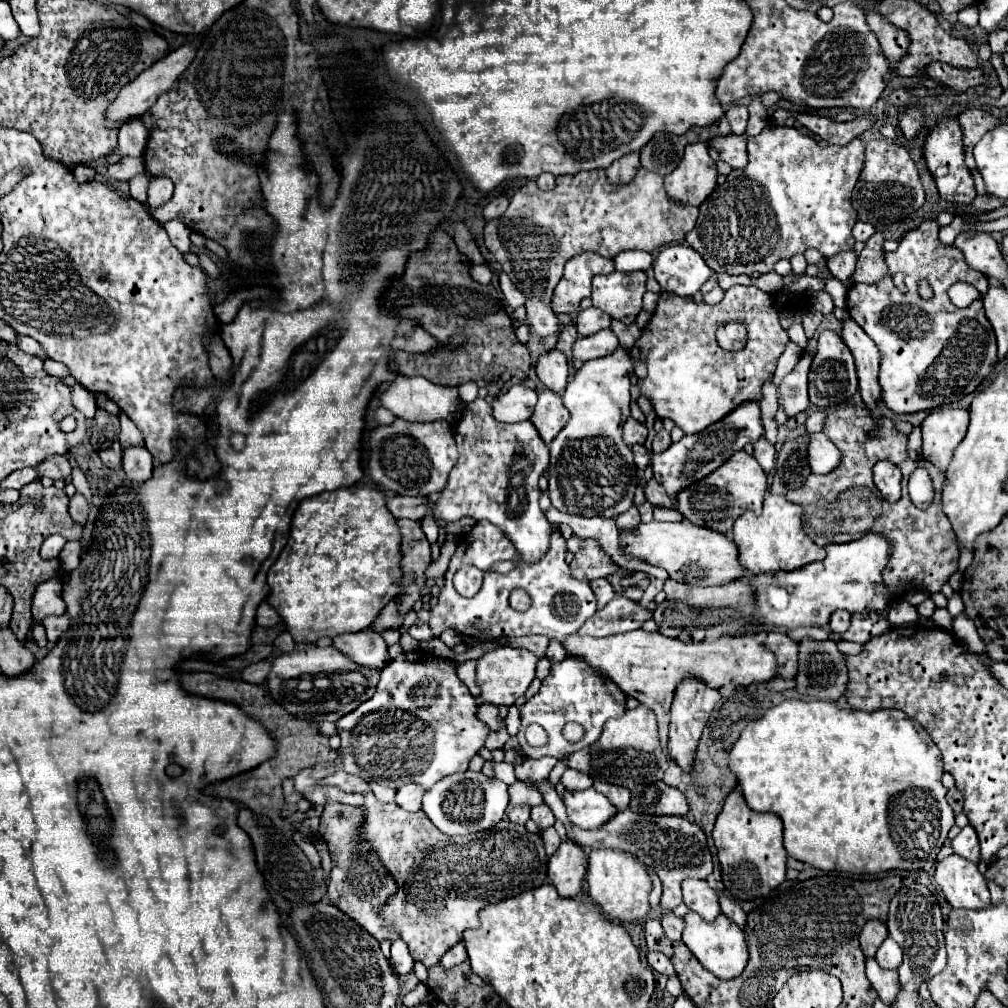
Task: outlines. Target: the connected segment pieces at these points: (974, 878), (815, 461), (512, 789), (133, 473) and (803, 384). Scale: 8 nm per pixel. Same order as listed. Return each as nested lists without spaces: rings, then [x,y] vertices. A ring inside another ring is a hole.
[[[951,854],[937,864],[935,880],[953,908],[981,910],[991,904],[989,888],[977,864]]]
[[[823,432],[811,434],[807,444],[807,460],[809,460],[811,472],[829,474],[839,466],[839,450],[835,444],[829,442],[829,438]]]
[[[515,782],[513,786],[509,786],[509,796],[511,796],[511,806],[517,806],[517,804],[535,806],[543,802],[543,796],[537,792],[537,788],[529,788],[523,782]]]
[[[127,446],[123,448],[123,470],[131,482],[145,482],[151,478],[153,462],[151,454],[145,446]]]
[[[803,352],[801,360],[797,362],[797,366],[783,378],[783,382],[779,386],[779,392],[781,392],[779,404],[785,408],[787,416],[795,416],[795,414],[803,412],[809,406],[807,374],[809,374],[811,360],[813,360],[813,354],[811,352]]]

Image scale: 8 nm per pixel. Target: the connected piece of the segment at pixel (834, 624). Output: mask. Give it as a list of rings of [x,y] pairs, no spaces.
[[[837,610],[835,620],[829,620],[829,628],[837,634],[843,634],[849,628],[849,622],[851,622],[851,614],[847,610]]]

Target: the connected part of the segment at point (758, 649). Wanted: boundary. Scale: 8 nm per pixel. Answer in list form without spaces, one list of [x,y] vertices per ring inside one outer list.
[[[633,630],[625,634],[615,634],[607,638],[579,636],[571,634],[563,640],[563,646],[569,654],[581,656],[595,670],[613,680],[627,696],[637,698],[641,704],[649,706],[659,720],[659,734],[663,750],[667,750],[667,726],[669,726],[669,708],[673,694],[687,676],[699,678],[711,688],[721,688],[727,684],[749,686],[757,682],[769,682],[775,678],[777,660],[773,652],[763,648],[763,644],[753,636],[721,636],[713,642],[681,642],[663,634],[653,634],[645,630]]]

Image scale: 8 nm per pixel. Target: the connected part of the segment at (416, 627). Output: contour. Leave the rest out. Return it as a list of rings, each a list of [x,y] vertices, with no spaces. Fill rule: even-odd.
[[[417,620],[417,622],[409,628],[409,634],[411,634],[415,640],[429,640],[429,638],[433,638],[433,636],[431,636],[431,628],[427,626],[427,622],[421,622],[421,620]]]

